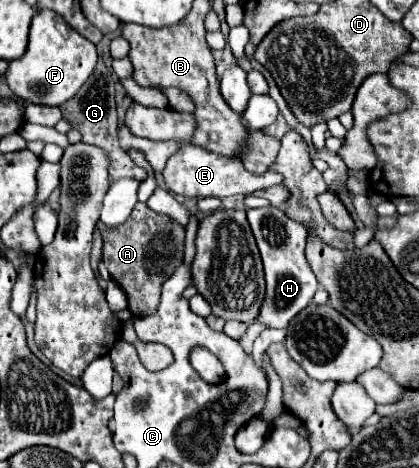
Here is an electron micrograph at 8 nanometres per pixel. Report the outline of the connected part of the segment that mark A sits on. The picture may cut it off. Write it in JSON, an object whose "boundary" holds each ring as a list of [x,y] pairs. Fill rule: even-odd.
{"boundary":[[[136,203],[128,221],[106,233],[106,225],[98,225],[102,233],[102,261],[112,279],[120,283],[128,297],[128,309],[134,317],[154,315],[160,303],[162,283],[174,273],[184,259],[184,227],[172,221],[168,215],[154,213],[146,203]]]}

